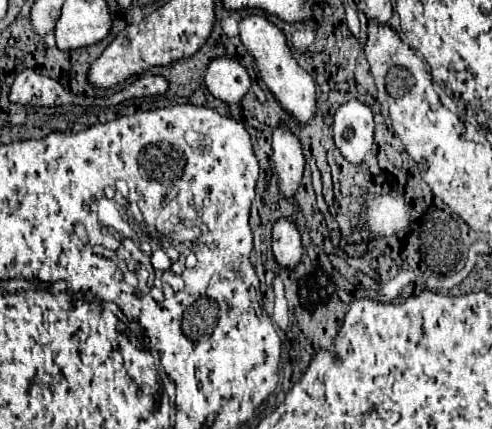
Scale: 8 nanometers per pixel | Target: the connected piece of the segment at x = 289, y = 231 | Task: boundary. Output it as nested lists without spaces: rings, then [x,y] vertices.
[[[281,218],[273,226],[273,256],[285,270],[297,268],[301,262],[301,232],[293,218]]]

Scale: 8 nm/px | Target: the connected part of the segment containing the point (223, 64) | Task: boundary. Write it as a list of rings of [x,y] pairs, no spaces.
[[[217,58],[207,68],[205,84],[215,98],[225,104],[235,104],[251,88],[251,78],[237,60]]]

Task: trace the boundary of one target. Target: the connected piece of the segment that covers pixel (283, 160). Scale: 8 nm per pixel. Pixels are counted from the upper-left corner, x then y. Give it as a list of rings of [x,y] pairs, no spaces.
[[[277,128],[273,132],[273,162],[279,178],[279,192],[291,200],[297,194],[303,176],[303,150],[291,130]]]

